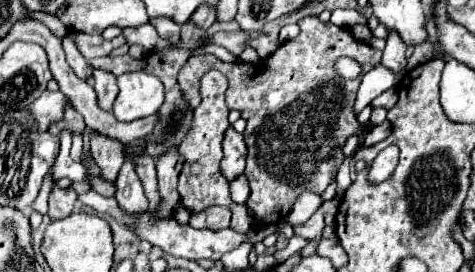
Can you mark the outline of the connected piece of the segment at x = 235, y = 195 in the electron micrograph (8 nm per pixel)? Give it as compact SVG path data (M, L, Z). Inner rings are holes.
M243 174L237 176L237 178L233 178L231 184L229 184L229 190L231 190L231 198L233 198L235 202L245 202L247 196L249 196L249 184L247 184L247 178L245 178Z

